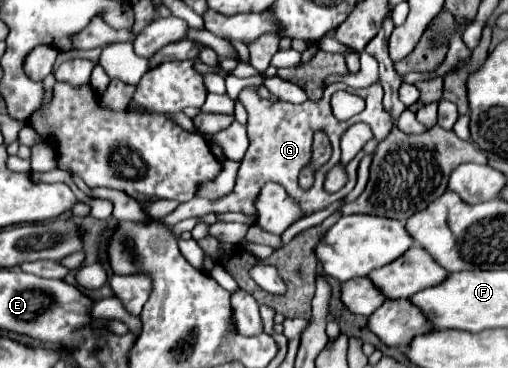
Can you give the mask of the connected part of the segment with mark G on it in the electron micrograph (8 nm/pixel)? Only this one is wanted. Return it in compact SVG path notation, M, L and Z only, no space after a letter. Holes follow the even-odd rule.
M334 82L330 86L326 86L324 90L324 98L320 102L312 102L312 100L306 100L304 104L290 104L290 102L270 102L270 100L262 100L256 92L254 92L254 86L248 86L240 92L240 102L244 104L246 112L248 112L248 138L250 138L250 146L246 150L246 156L240 164L240 170L238 170L238 178L236 178L236 186L232 190L230 196L226 198L220 198L220 202L216 204L210 204L206 198L192 198L187 202L181 203L174 212L170 212L168 216L164 218L152 218L148 216L136 200L128 198L124 192L118 192L118 190L112 190L112 188L92 188L92 196L94 198L106 198L114 204L114 218L116 220L128 220L128 222L150 222L150 220L158 220L162 226L174 226L176 222L184 220L184 218L200 218L209 213L227 213L227 212L241 212L246 215L257 216L257 211L254 206L260 190L266 186L266 182L278 182L284 186L284 190L288 192L290 198L294 198L294 202L302 208L302 214L304 216L310 216L318 210L324 210L328 208L332 202L344 198L356 184L356 170L358 170L358 164L364 156L372 154L376 150L376 144L386 138L386 134L392 130L392 118L388 118L388 112L384 110L382 106L382 88L378 84L372 84L368 88L356 88L354 94L362 96L366 100L366 108L362 114L342 122L338 120L334 114L332 114L332 108L330 108L330 96L336 92L336 90L352 90L350 86L342 84L342 82ZM356 122L364 122L372 128L374 132L374 138L370 142L366 142L366 146L348 162L346 170L348 170L348 184L340 190L340 192L334 192L334 194L328 194L324 192L322 184L324 184L324 176L326 172L340 162L340 138L342 134ZM316 130L324 130L328 136L330 136L330 142L332 142L332 158L320 166L314 174L314 186L310 190L300 190L298 188L298 174L304 166L310 164L310 158L312 158L312 136Z

